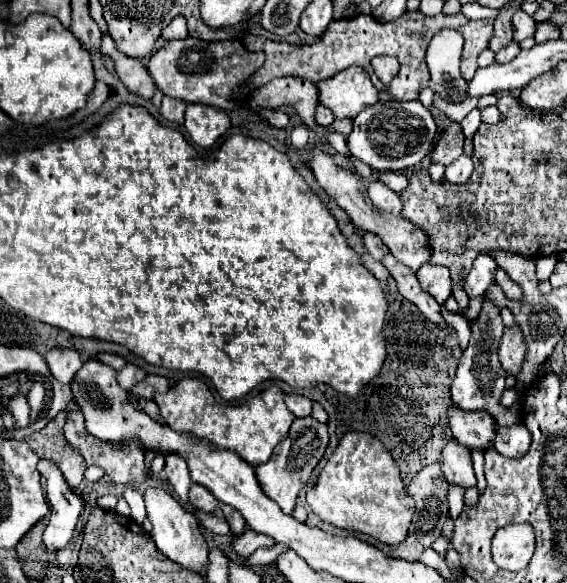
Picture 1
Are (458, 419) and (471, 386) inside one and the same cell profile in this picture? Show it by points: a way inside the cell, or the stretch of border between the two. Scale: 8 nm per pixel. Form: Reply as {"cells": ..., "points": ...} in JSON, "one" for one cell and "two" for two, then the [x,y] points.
{"cells":"two","points":[[451,404],[459,406],[459,408],[464,408],[465,410],[478,410],[488,412],[494,418],[494,421],[496,423]]}

